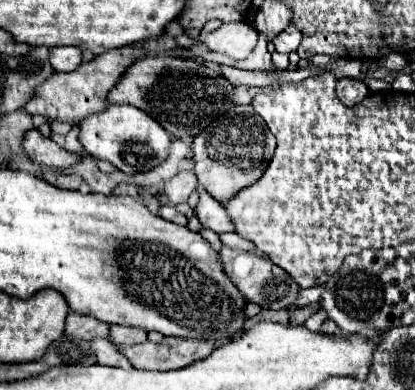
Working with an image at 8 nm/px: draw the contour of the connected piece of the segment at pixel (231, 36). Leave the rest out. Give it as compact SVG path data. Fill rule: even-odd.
M245 21L223 23L219 29L207 33L203 43L213 53L223 53L231 59L245 59L253 51L257 35L257 29Z

